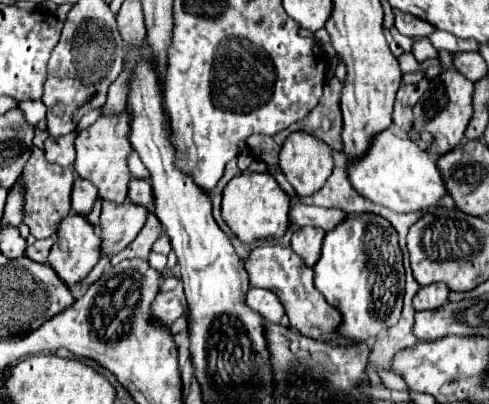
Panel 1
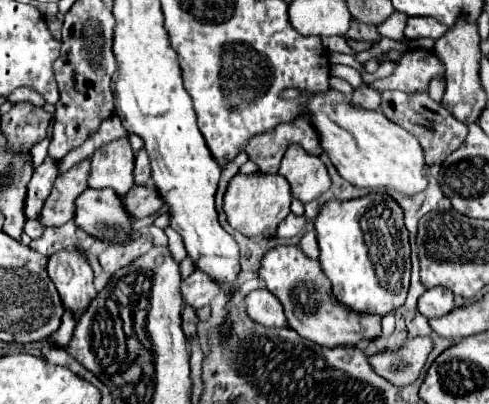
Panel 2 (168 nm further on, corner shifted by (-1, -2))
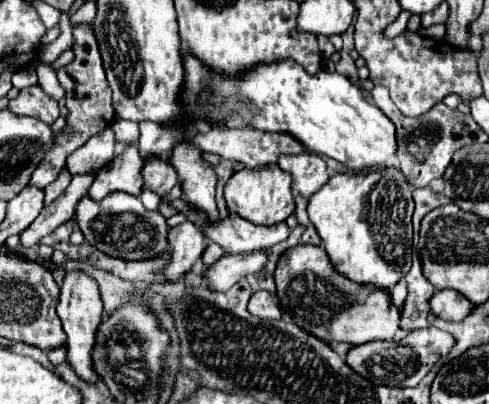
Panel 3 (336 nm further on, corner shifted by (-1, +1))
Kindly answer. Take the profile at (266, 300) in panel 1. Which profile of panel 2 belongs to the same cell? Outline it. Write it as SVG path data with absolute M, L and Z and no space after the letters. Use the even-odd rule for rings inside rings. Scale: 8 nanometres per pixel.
M256 289L256 291L248 293L246 305L248 305L248 315L256 323L262 323L266 327L284 327L286 325L282 303L270 291Z

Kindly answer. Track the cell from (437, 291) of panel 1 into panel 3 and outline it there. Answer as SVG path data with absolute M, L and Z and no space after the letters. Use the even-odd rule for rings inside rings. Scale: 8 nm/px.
M440 290L430 300L432 312L448 322L462 322L472 312L472 302L454 290Z

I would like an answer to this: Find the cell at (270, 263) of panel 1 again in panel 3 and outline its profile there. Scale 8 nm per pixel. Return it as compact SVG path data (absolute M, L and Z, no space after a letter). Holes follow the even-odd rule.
M304 244L286 250L278 262L274 280L282 310L290 314L300 328L324 342L336 340L358 346L374 340L392 340L400 328L400 308L392 304L390 292L346 280L334 270L320 246Z

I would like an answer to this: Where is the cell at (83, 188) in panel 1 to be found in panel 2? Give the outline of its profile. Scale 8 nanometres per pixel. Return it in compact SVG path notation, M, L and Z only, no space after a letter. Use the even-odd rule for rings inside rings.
M86 189L76 199L76 225L108 243L126 243L132 221L112 189Z

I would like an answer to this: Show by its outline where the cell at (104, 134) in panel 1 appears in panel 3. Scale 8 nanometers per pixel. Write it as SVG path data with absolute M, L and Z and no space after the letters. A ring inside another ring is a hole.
M132 144L122 154L114 156L110 164L102 168L102 172L96 174L94 184L88 190L88 196L92 200L102 200L110 192L126 192L132 196L140 196L142 192L142 156L138 148Z

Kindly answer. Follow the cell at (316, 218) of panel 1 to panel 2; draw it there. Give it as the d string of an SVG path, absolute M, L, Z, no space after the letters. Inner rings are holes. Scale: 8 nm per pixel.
M290 213L278 227L278 237L294 237L294 235L302 235L308 229L312 229L312 221L306 219L304 215L298 217L294 213Z

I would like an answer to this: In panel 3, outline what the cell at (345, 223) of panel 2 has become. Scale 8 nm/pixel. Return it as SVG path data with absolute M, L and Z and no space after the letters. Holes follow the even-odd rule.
M378 168L366 174L334 174L318 190L318 194L308 198L308 216L318 230L324 250L328 252L334 268L346 278L358 284L370 284L372 288L392 290L398 280L410 270L412 264L412 212L414 200L412 190L404 174L396 168Z

